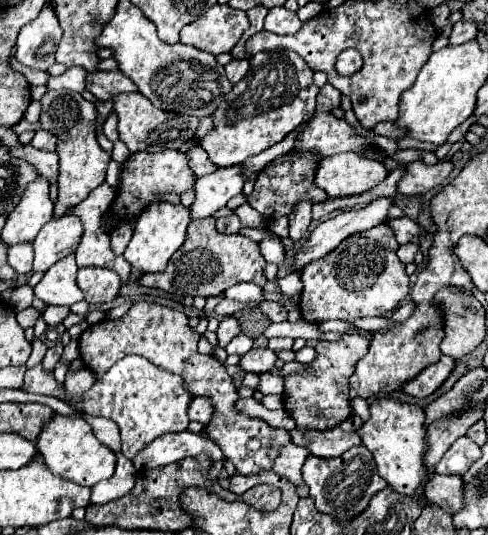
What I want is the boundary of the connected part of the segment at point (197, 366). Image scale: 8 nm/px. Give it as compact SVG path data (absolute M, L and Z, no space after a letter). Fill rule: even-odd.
M136 302L122 318L102 320L94 326L88 326L88 330L80 336L80 356L84 366L90 368L96 378L106 374L106 370L128 354L146 356L148 362L160 366L162 370L182 376L192 396L206 396L214 402L214 414L206 426L206 434L220 444L224 456L234 462L238 474L260 474L264 470L272 470L278 450L292 442L290 434L282 428L272 428L258 418L248 418L236 412L234 404L238 400L238 392L232 378L212 354L200 354L196 350L198 340L200 334L190 328L184 312L154 302ZM254 438L260 440L258 452L248 450L248 442Z

